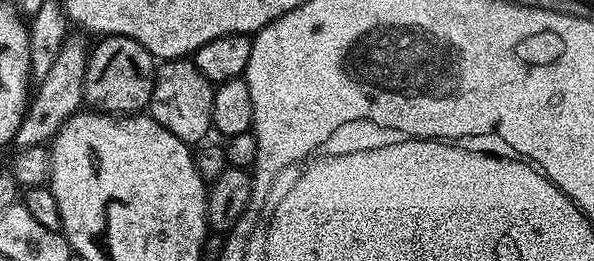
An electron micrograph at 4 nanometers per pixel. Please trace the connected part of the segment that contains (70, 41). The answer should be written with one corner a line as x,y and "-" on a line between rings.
72,33
65,40
65,44
61,44
61,52
52,65
51,71
38,81
39,91
36,94
34,91
21,120
21,128
17,135
20,147
50,143
55,133
63,126
63,122
72,118
74,114
80,113
84,105
83,93
85,92
85,68
87,67
89,42
86,42
88,39
82,33
79,34

